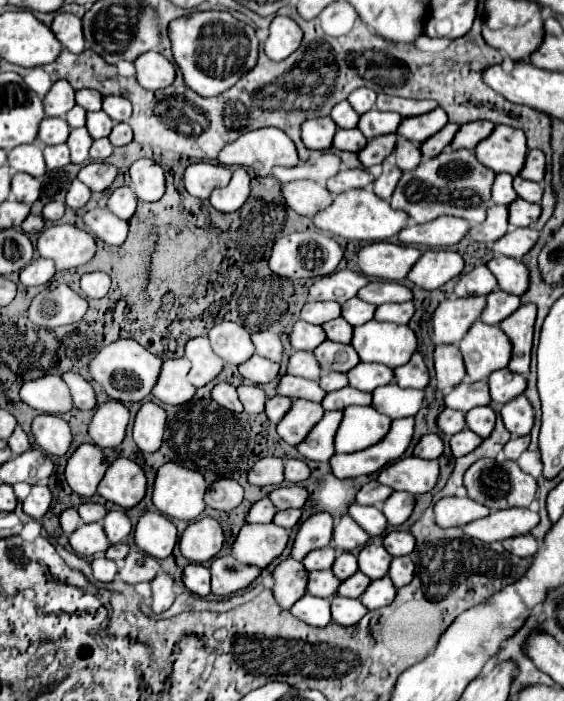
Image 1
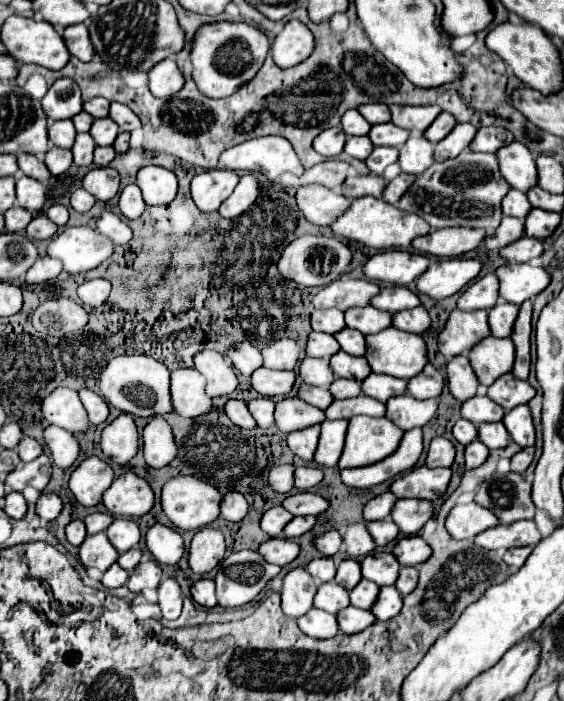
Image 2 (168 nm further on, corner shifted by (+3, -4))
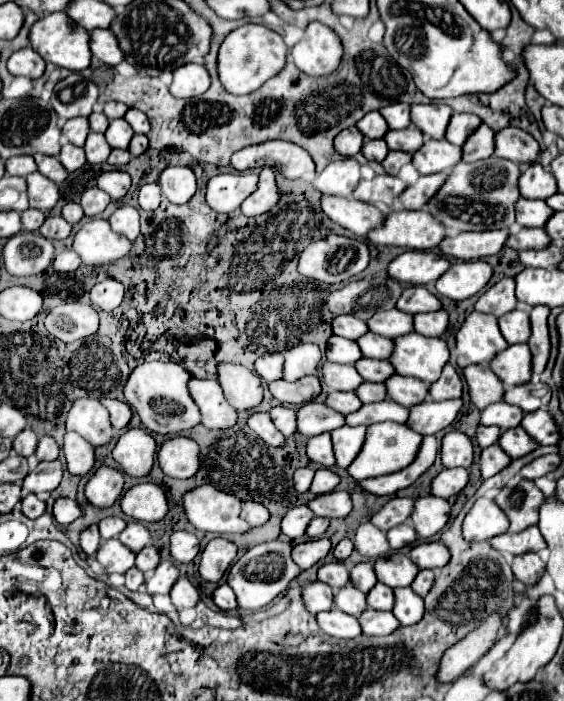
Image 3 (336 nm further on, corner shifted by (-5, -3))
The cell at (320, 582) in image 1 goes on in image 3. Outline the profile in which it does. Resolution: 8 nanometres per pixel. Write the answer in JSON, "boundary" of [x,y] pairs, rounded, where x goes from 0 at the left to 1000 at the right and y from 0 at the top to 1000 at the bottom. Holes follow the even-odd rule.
{"boundary":[[[615,833],[594,845],[594,867],[637,882],[644,870],[651,870],[651,853],[626,833]]]}

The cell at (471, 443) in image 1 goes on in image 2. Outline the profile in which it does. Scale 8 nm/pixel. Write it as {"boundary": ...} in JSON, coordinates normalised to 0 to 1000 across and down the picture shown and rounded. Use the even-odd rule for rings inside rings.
{"boundary":[[[842,626],[835,635],[824,638],[824,660],[828,660],[828,669],[839,669],[839,666],[849,666],[867,649],[867,641],[849,629]]]}

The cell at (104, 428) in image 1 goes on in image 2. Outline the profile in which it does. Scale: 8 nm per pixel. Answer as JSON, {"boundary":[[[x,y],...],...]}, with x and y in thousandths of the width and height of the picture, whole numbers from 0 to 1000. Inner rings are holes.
{"boundary":[[[215,589],[200,598],[179,618],[179,643],[204,660],[222,663],[246,638],[246,618],[236,603],[236,595]]]}

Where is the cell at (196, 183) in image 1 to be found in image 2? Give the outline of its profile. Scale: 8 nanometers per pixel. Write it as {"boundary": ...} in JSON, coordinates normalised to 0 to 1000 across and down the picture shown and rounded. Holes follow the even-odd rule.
{"boundary":[[[395,241],[360,244],[346,250],[339,258],[339,281],[356,301],[363,304],[385,301],[392,287],[413,275],[420,261],[424,250],[413,244],[395,244]]]}

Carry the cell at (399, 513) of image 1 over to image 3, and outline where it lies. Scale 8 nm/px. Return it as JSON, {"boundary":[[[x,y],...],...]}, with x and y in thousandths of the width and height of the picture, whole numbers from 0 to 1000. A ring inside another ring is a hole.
{"boundary":[[[754,708],[736,713],[736,728],[725,745],[732,748],[739,765],[754,770],[782,759],[796,745],[796,736],[800,736],[800,722],[789,710]]]}

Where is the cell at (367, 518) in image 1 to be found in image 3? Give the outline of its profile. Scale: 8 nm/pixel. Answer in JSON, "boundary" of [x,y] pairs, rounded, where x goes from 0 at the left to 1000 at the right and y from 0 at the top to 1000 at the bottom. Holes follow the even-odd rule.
{"boundary":[[[711,748],[711,750],[700,750],[697,756],[686,759],[686,770],[697,785],[707,785],[707,782],[729,779],[739,770],[739,762],[729,748]]]}

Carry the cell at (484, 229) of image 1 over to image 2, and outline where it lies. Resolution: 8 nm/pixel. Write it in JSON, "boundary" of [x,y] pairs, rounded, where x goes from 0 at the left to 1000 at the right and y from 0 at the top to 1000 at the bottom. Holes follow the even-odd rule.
{"boundary":[[[892,310],[888,321],[874,335],[863,335],[856,341],[860,355],[888,355],[910,344],[917,344],[927,335],[927,312],[910,312],[910,310]]]}

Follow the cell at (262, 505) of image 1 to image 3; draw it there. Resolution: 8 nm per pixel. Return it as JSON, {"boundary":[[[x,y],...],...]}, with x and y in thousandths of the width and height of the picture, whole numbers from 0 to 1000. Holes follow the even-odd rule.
{"boundary":[[[544,722],[516,725],[498,742],[498,759],[505,765],[512,765],[516,770],[534,767],[534,765],[541,765],[541,756],[544,756],[551,742],[555,742],[555,733],[551,733],[551,728]]]}

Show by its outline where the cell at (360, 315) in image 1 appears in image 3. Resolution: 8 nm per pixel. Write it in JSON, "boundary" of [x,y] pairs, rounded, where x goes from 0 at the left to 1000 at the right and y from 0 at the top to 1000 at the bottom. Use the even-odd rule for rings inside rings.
{"boundary":[[[679,442],[651,456],[654,471],[683,482],[707,482],[732,474],[732,451],[711,442]]]}

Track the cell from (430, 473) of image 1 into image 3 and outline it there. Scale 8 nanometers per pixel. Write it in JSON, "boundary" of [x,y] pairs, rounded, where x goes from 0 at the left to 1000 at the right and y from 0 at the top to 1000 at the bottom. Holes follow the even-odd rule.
{"boundary":[[[824,668],[785,670],[771,679],[771,685],[764,690],[764,705],[796,710],[796,708],[814,705],[828,690],[832,690],[832,670],[824,670]]]}

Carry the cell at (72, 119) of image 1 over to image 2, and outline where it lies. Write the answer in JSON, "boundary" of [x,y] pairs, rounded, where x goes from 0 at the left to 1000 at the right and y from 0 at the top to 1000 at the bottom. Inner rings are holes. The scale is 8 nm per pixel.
{"boundary":[[[144,158],[144,161],[137,161],[126,173],[129,173],[129,178],[133,178],[137,187],[158,187],[158,184],[161,184],[161,175],[165,175],[165,167],[154,164],[151,158]]]}

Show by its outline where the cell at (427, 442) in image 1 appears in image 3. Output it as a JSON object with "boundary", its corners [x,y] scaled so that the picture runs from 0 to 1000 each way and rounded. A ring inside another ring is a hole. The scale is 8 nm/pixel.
{"boundary":[[[796,616],[782,631],[782,659],[789,668],[832,668],[839,662],[839,633],[821,616]]]}

